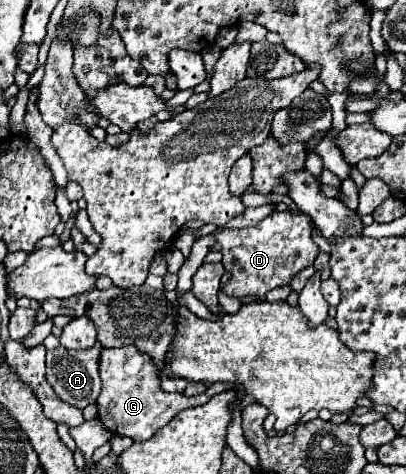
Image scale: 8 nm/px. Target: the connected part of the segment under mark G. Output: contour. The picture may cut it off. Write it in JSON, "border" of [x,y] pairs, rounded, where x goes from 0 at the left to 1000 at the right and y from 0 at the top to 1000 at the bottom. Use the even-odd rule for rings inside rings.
{"border":[[[333,728],[293,736],[254,736],[244,762],[244,787],[249,787],[249,833],[239,842],[244,884],[273,914],[323,922],[328,930],[357,930],[377,922],[451,863],[505,854],[525,833],[579,816],[569,808],[530,808],[515,812],[505,829],[480,838],[461,838],[451,829],[411,829],[397,821],[397,791],[392,778],[382,778],[382,762],[372,762],[362,745],[342,745]]]}

